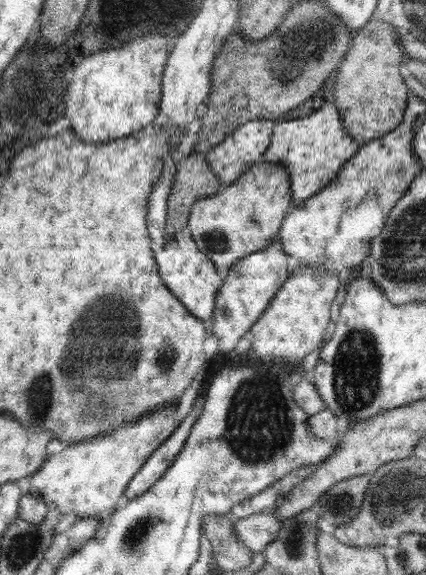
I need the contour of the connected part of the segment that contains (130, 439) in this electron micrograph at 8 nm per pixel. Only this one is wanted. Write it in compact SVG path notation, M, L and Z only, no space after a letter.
M168 404L161 408L156 408L147 414L144 414L139 420L107 432L100 434L97 438L76 442L75 444L67 445L64 450L56 452L51 457L45 458L43 464L31 475L29 482L28 494L42 498L44 502L54 502L58 515L64 515L68 512L75 512L80 519L88 517L101 516L105 510L117 508L116 504L119 498L125 492L129 481L139 472L142 464L151 456L157 447L171 436L171 433L179 426L181 420L176 420L176 404Z

